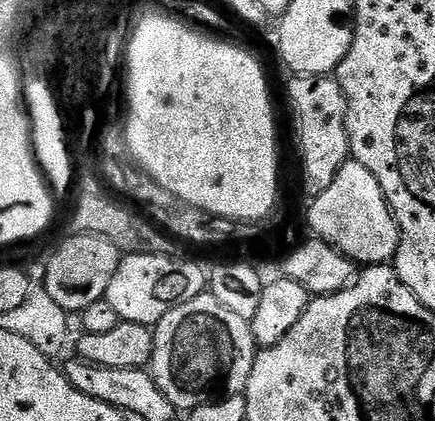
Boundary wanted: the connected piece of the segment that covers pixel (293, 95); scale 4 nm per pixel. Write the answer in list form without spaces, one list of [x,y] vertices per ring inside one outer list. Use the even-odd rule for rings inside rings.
[[[291,76],[287,82],[287,98],[291,101],[291,122],[295,125],[295,142],[303,161],[303,190],[314,200],[333,184],[333,176],[351,158],[347,135],[347,101],[341,84],[331,76]]]

